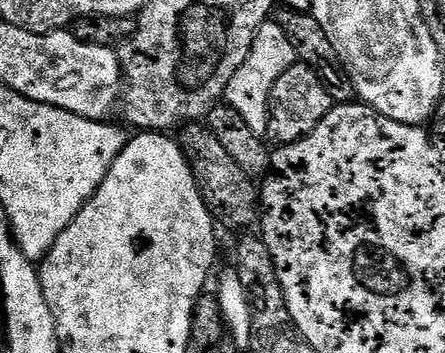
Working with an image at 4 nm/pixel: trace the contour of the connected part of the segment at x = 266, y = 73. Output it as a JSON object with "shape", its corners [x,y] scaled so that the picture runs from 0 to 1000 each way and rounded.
{"shape":[[[634,65],[589,68],[578,85],[578,108],[560,142],[560,164],[551,164],[551,176],[542,176],[542,198],[533,198],[533,210],[524,210],[506,275],[508,292],[542,320],[564,368],[584,380],[598,377],[600,348],[609,343],[613,244],[622,232],[622,221],[631,221],[631,210],[640,210],[640,198],[649,198],[649,187],[658,187],[663,178],[667,178],[663,119],[645,105]]]}

